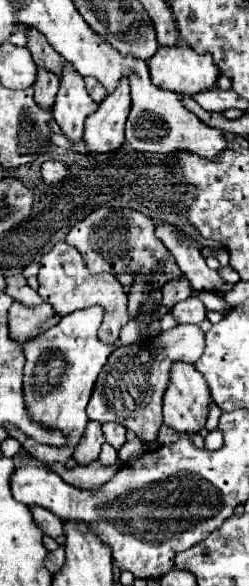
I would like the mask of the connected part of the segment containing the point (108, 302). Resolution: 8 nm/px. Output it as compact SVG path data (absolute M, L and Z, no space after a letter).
M59 242L49 254L41 258L41 268L39 268L39 296L43 302L51 304L57 314L67 316L75 310L85 310L89 306L103 306L105 316L103 324L99 328L99 340L105 344L115 344L119 340L121 328L129 322L129 312L127 312L127 294L123 292L123 286L117 282L113 274L87 274L87 266L83 266L81 254L73 248L67 246L65 242Z

